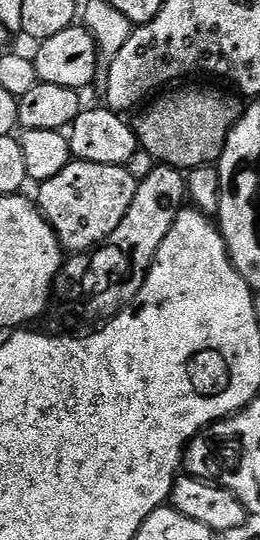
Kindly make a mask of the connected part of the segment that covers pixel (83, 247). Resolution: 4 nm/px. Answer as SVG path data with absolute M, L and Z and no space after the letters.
M73 159L62 170L62 174L39 181L37 188L40 189L34 195L34 200L44 219L56 231L61 249L69 253L87 254L99 249L101 244L108 241L110 234L118 230L122 218L126 218L126 210L130 210L134 202L137 183L123 164Z

